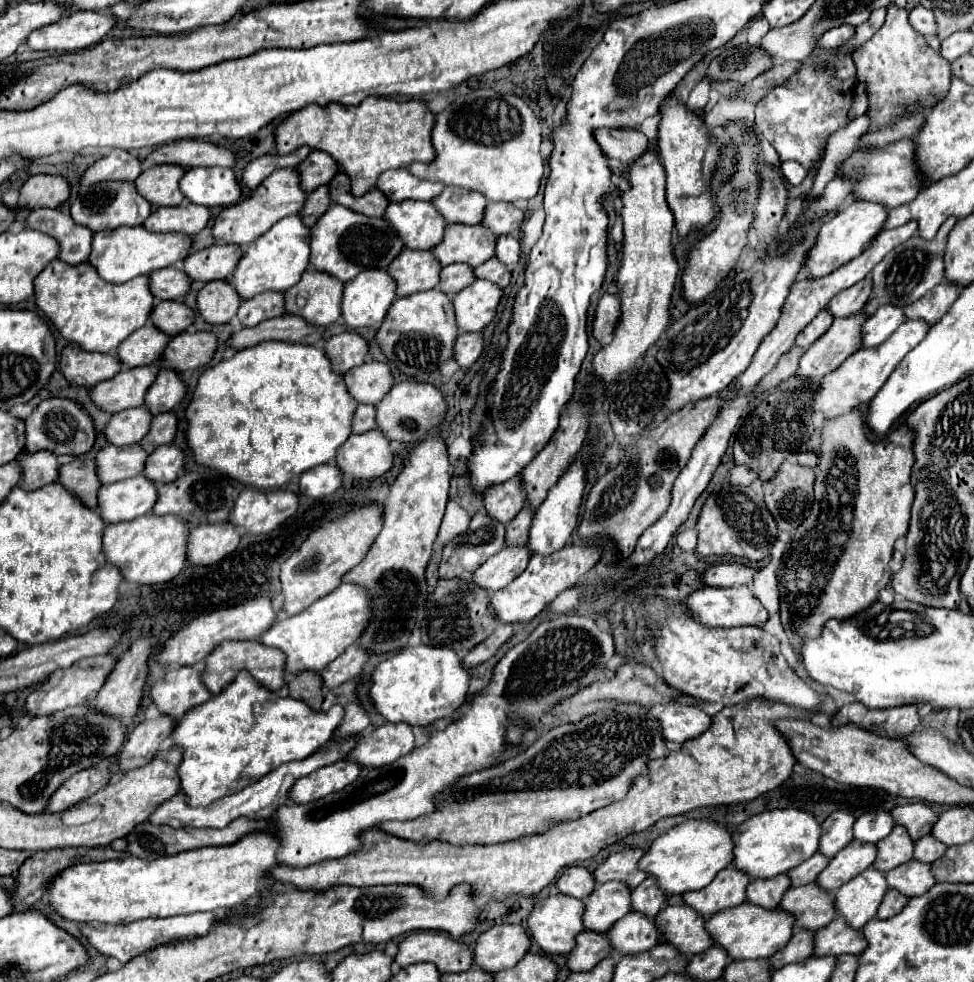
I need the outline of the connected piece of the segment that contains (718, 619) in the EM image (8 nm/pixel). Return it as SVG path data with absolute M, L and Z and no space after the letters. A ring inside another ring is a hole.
M746 585L714 589L702 587L690 593L688 613L694 613L708 627L740 627L768 621L766 607Z

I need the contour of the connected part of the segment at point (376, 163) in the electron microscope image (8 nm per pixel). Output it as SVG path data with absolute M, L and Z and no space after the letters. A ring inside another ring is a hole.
M368 97L358 107L340 103L308 105L288 115L274 131L276 153L288 155L296 147L310 147L334 157L338 169L350 179L350 193L354 197L364 195L376 185L380 173L388 169L400 169L414 161L428 163L434 159L430 131L434 115L422 101L392 101L382 97Z

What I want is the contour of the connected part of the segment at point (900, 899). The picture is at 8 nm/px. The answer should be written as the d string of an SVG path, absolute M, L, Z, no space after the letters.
M890 889L890 891L884 895L876 917L878 917L878 919L888 919L888 917L900 913L906 903L908 903L908 897L904 897L904 895L900 895L898 891L892 891L892 889Z

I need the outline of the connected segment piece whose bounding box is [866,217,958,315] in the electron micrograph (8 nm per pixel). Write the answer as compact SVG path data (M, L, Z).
M948 217L946 223L940 227L938 235L932 241L926 241L920 235L912 235L908 241L904 241L898 247L894 247L872 269L874 289L872 289L872 299L866 305L866 313L868 315L872 315L872 311L876 311L878 305L886 305L886 303L892 303L892 305L898 305L898 307L906 307L908 303L920 299L922 295L926 295L930 289L934 289L938 283L944 281L944 249L946 249L948 233L956 225L956 221L958 221L956 217Z

